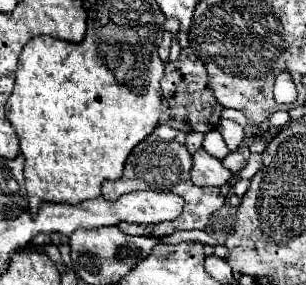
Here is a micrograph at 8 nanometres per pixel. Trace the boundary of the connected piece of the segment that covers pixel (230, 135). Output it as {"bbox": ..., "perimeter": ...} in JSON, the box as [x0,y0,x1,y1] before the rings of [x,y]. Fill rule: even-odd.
{"bbox":[218,119,244,151],"perimeter":[[[222,119],[222,121],[218,123],[218,131],[220,131],[220,135],[224,137],[224,141],[226,141],[226,145],[228,145],[230,151],[236,151],[236,149],[240,147],[240,143],[242,143],[242,139],[244,139],[244,131],[242,131],[242,127],[240,127],[236,121]]]}

